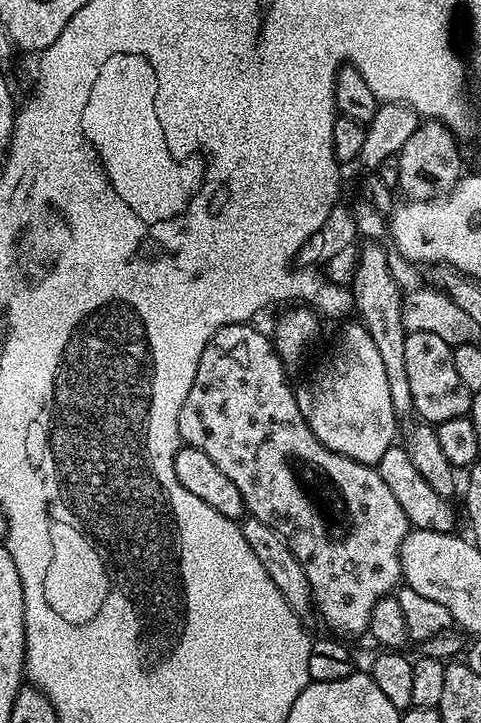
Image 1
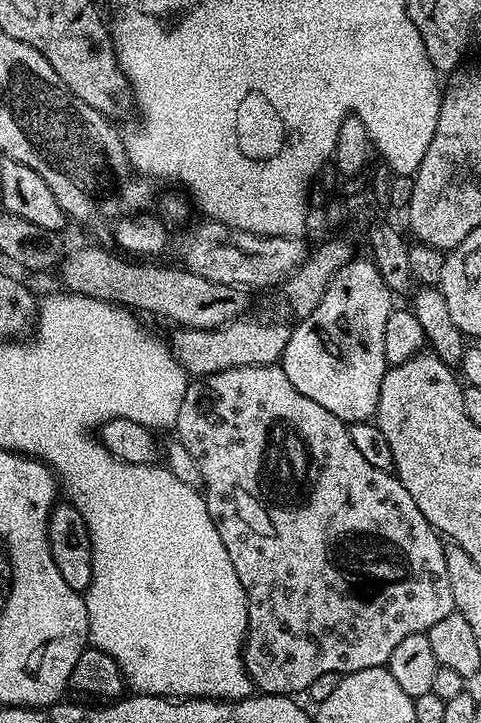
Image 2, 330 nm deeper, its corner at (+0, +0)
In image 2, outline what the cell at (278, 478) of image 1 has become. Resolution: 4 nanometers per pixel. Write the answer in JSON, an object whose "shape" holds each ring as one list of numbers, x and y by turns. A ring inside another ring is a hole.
{"shape":[[279,363,231,368,193,379,186,390,186,398,182,398,174,436,182,442,182,446,186,446,186,450,190,450,194,462,198,462,198,470,202,470,202,495,210,510,210,518,218,530,218,538,222,538,222,546,226,546,226,554,230,554,230,562,234,562,234,574,238,574,238,582,242,582,242,590,248,596,244,669,261,693,269,696,292,696,296,692,304,694,310,682,322,674,347,674,385,667,402,638,410,638,410,634,419,632,428,633,434,622,442,622,446,614,454,611,450,578,446,578,445,541,430,526,430,522,426,522,422,510,418,510,414,498,410,498,410,490,406,490,406,486,402,486,392,472,383,472,378,470,378,466,370,466,370,462,358,454,354,442,350,442,348,425,330,414,330,410,318,406,318,402,306,398,306,394,298,394,298,390,294,390,294,382,286,378]]}

